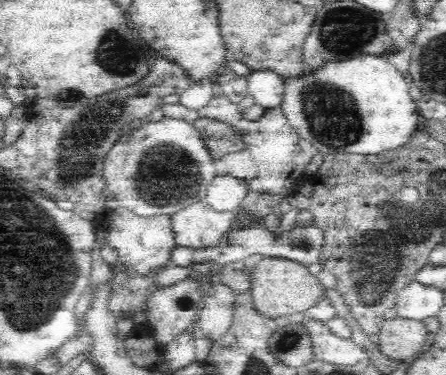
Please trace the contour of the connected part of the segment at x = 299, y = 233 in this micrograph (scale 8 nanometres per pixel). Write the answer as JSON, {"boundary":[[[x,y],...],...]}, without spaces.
{"boundary":[[[240,205],[234,212],[230,230],[225,232],[225,235],[215,245],[201,249],[177,246],[172,250],[169,264],[190,267],[192,264],[201,266],[204,262],[210,262],[216,266],[232,266],[232,262],[244,260],[244,258],[248,258],[252,254],[260,254],[263,257],[287,258],[303,265],[312,265],[314,262],[318,262],[324,244],[324,231],[319,226],[311,223],[307,226],[299,226],[285,231],[280,235],[276,234],[276,231],[268,230],[264,223],[264,218],[252,214],[250,211],[244,211],[243,206]]]}

